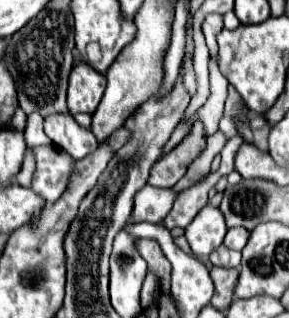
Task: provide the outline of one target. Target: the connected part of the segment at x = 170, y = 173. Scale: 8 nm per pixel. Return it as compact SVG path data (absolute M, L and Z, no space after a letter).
M195 123L189 135L167 155L155 161L147 183L153 187L173 187L187 171L187 167L201 155L207 145L207 131L203 123Z

